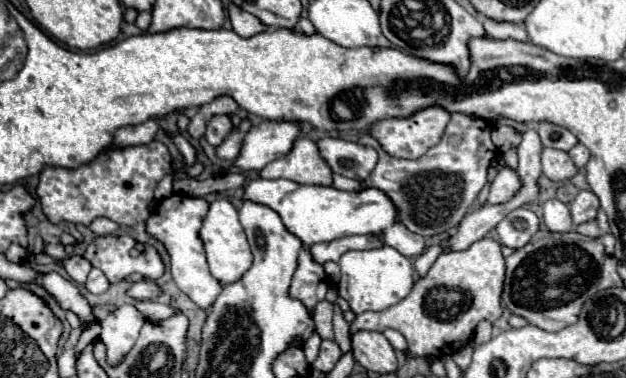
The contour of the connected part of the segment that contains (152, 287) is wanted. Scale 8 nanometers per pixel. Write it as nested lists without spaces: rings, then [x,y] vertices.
[[[153,280],[137,282],[129,290],[129,296],[133,296],[135,300],[155,300],[159,294],[161,294],[161,288]]]

